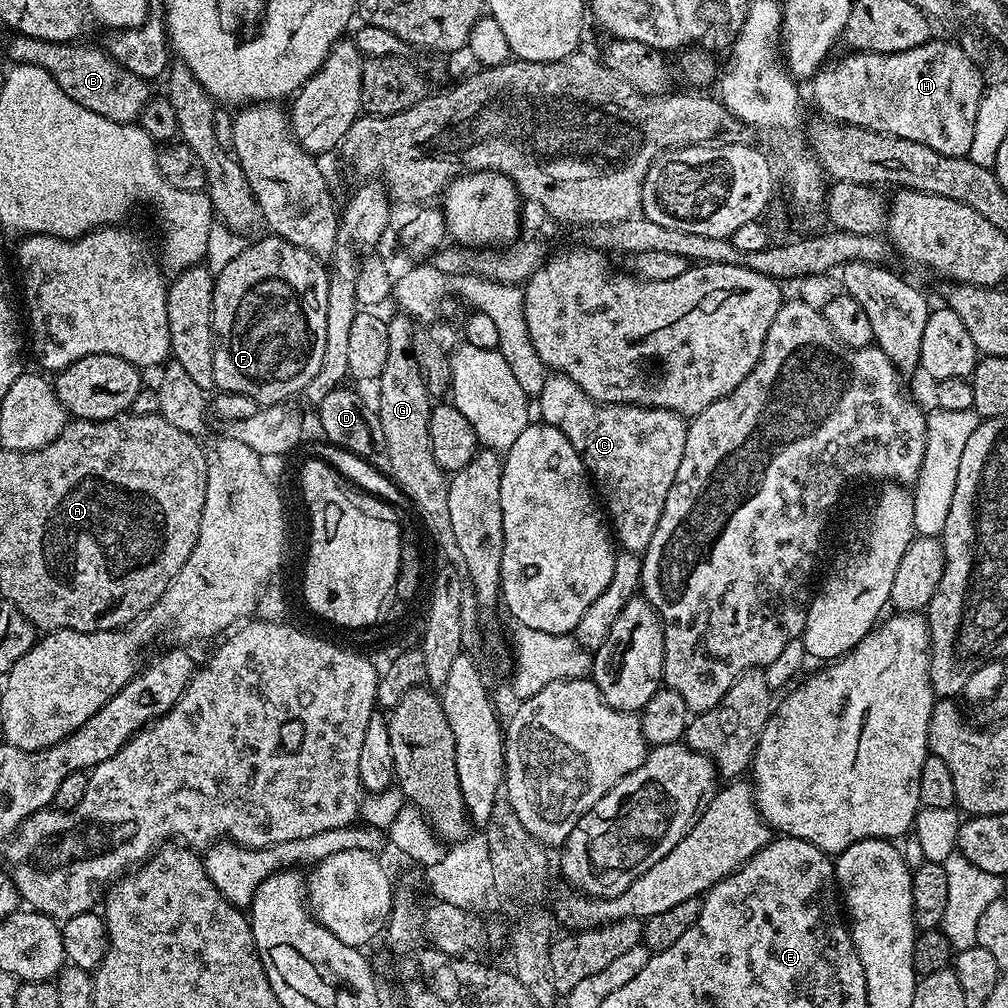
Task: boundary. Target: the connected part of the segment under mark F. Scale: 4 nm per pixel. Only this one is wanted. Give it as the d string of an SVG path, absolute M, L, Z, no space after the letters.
M265 234L261 240L256 240L245 246L225 268L215 273L214 279L214 310L212 311L212 329L216 335L214 346L214 382L216 388L222 392L234 394L246 394L246 398L254 398L257 406L270 404L283 404L291 401L292 395L303 393L304 387L318 374L318 366L322 366L322 354L326 354L326 298L328 297L328 274L329 269L321 257L302 250L302 246L294 246L286 242L280 236Z

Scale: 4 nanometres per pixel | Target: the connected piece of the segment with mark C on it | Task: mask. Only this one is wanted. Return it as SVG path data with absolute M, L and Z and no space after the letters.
M559 374L547 377L538 403L539 419L562 430L574 450L578 450L595 491L606 509L611 531L619 547L625 552L644 553L650 546L650 538L654 538L654 530L658 530L658 518L662 518L666 494L670 494L674 474L678 474L678 462L682 462L682 450L686 450L688 420L665 408L643 408L641 404L599 404L589 398L573 380Z

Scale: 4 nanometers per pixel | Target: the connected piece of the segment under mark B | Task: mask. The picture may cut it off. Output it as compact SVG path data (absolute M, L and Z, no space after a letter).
M16 34L11 38L6 46L9 63L28 64L46 69L70 98L74 98L88 110L110 118L111 121L118 121L119 124L137 121L141 110L151 99L152 90L149 90L149 83L130 73L101 47L98 49L82 46L80 42L34 39L27 34Z

